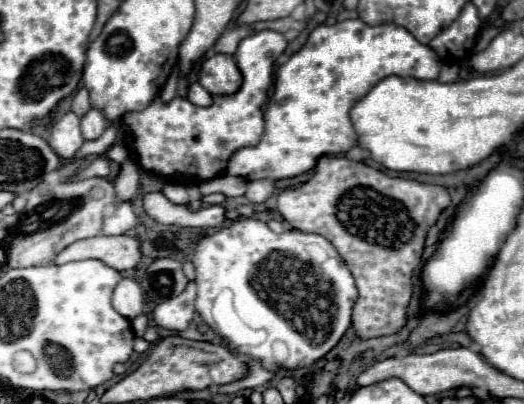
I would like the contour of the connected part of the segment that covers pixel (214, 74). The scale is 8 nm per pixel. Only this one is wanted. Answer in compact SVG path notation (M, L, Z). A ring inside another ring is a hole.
M213 55L203 61L203 75L199 83L213 95L233 95L243 83L243 75L233 55Z

